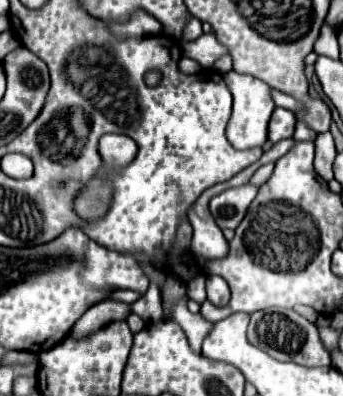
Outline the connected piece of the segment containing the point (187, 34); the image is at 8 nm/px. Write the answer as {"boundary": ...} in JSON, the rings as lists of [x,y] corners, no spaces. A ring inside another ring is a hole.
{"boundary":[[[189,16],[187,24],[185,24],[185,28],[183,28],[181,40],[183,40],[183,42],[189,42],[189,40],[195,40],[195,38],[199,38],[201,34],[203,34],[203,30],[201,30],[201,22],[199,22],[197,18]]]}

